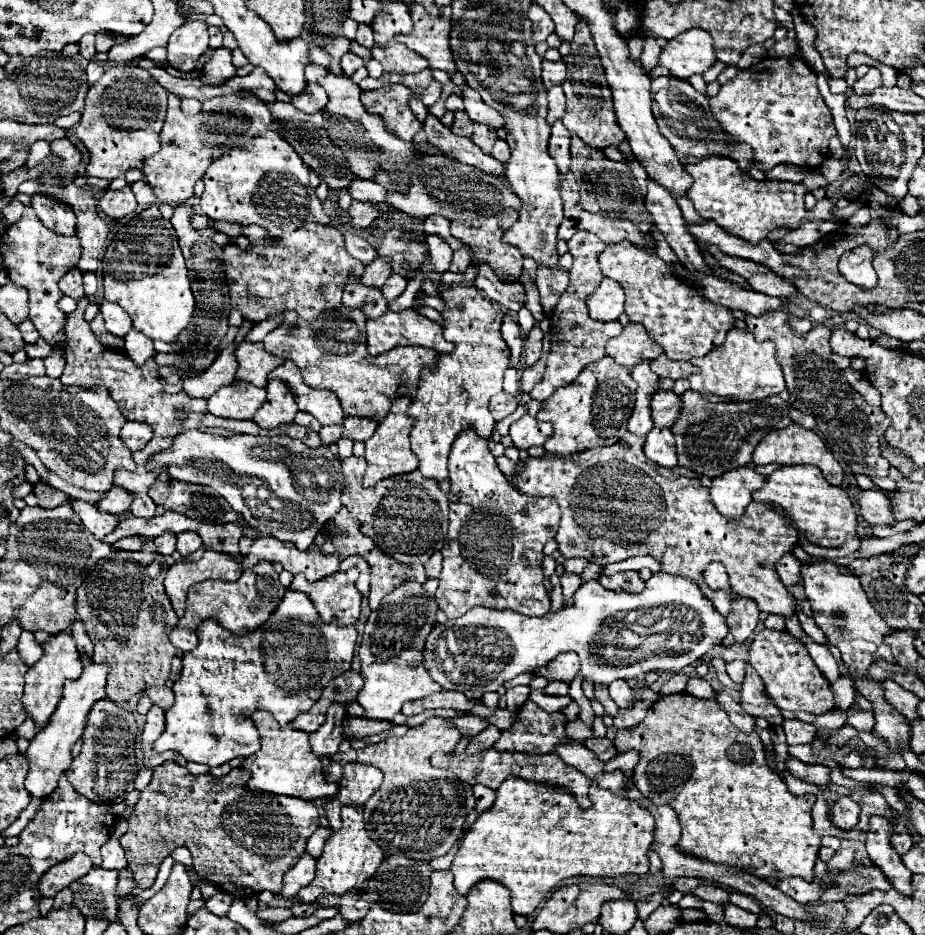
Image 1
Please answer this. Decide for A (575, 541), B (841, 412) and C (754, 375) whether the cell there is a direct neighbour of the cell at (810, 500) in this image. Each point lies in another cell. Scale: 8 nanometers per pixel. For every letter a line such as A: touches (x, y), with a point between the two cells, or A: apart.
A: touches (780, 510)
B: apart
C: apart

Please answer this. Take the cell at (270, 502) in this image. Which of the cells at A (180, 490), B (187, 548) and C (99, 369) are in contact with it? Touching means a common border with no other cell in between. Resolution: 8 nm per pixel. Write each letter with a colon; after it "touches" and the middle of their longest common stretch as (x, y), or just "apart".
A: touches (209, 487)
B: apart
C: touches (232, 435)

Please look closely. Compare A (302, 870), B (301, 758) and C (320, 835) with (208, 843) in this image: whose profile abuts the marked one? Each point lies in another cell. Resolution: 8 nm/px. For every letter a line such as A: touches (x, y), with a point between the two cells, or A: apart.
A: touches (287, 871)
B: touches (300, 798)
C: touches (309, 838)

